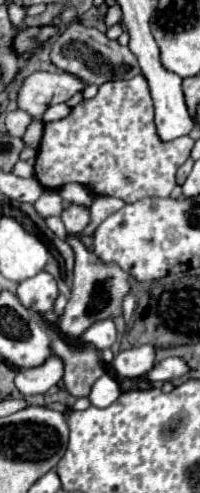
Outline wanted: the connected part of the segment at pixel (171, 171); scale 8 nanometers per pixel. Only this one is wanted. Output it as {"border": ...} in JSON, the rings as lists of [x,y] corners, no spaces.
{"border":[[[136,75],[128,81],[100,85],[94,99],[78,103],[68,117],[46,123],[34,171],[42,187],[56,189],[76,181],[92,195],[114,195],[134,203],[144,197],[168,197],[176,187],[176,171],[182,163],[160,161],[148,81]]]}

